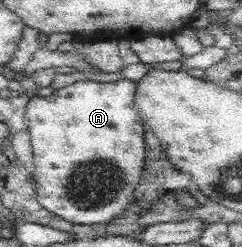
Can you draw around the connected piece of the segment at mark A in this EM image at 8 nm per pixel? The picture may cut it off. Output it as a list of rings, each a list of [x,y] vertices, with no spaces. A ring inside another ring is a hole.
[[[125,78],[121,81],[103,83],[85,79],[84,81],[71,82],[68,86],[61,88],[54,86],[54,91],[50,96],[32,97],[26,105],[25,123],[28,125],[31,144],[31,162],[33,162],[32,186],[36,192],[36,199],[40,205],[49,212],[57,214],[69,222],[77,223],[98,223],[108,221],[113,215],[122,211],[129,205],[133,191],[137,188],[140,178],[143,175],[143,166],[145,164],[145,140],[144,126],[141,115],[137,111],[135,98],[137,96],[137,83]]]

